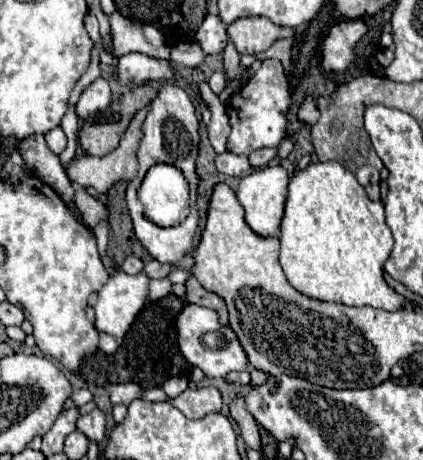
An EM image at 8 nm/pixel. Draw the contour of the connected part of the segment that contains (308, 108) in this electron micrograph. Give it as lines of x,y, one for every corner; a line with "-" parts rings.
305,95
303,103
299,105
297,117
299,117
301,123
307,123
307,125
317,123
317,119
319,119
319,109
313,105
313,97
311,97
311,95

